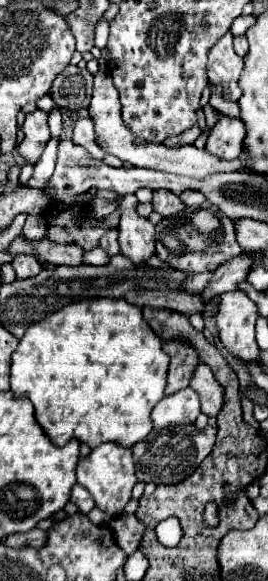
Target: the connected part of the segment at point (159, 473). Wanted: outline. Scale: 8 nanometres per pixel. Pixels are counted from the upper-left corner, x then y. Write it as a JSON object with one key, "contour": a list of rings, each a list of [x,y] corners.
{"contour":[[[170,425],[164,429],[152,429],[150,437],[138,441],[132,447],[132,457],[136,465],[136,479],[142,483],[156,483],[156,485],[176,485],[182,483],[204,457],[212,451],[216,441],[216,427],[196,429],[196,425]]]}

